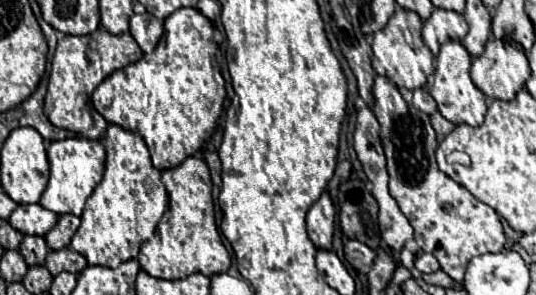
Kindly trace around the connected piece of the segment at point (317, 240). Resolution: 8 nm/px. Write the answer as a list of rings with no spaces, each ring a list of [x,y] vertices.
[[[323,191],[321,197],[307,211],[307,231],[317,249],[331,249],[335,225],[335,207],[329,191]]]

